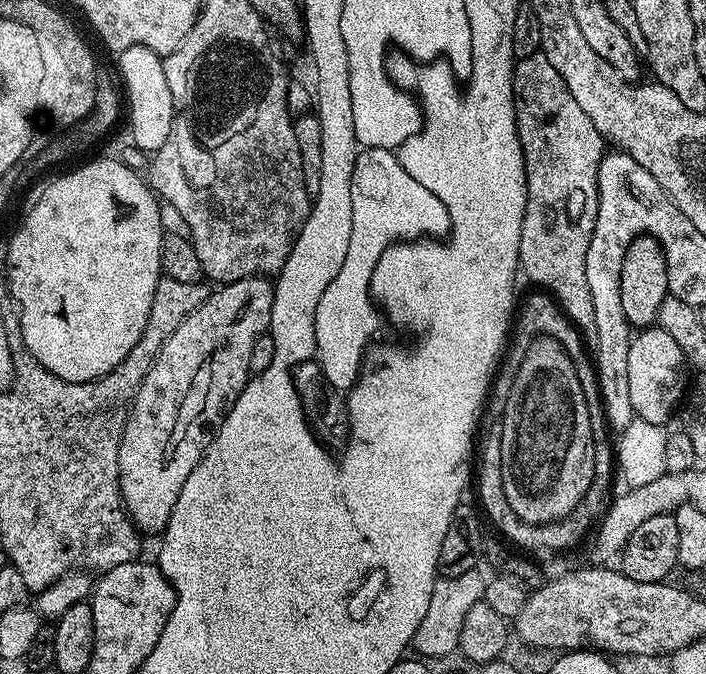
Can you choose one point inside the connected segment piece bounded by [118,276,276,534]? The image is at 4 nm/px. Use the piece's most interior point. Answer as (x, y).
(201, 369)

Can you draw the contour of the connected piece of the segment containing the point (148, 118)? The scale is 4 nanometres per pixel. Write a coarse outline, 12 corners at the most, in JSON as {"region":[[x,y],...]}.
{"region":[[146,46],[118,54],[130,140],[154,154],[170,138],[174,98]]}

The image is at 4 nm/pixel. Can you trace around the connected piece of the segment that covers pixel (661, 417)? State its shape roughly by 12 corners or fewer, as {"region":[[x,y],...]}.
{"region":[[662,326],[628,345],[630,406],[667,425],[682,400],[682,346]]}

